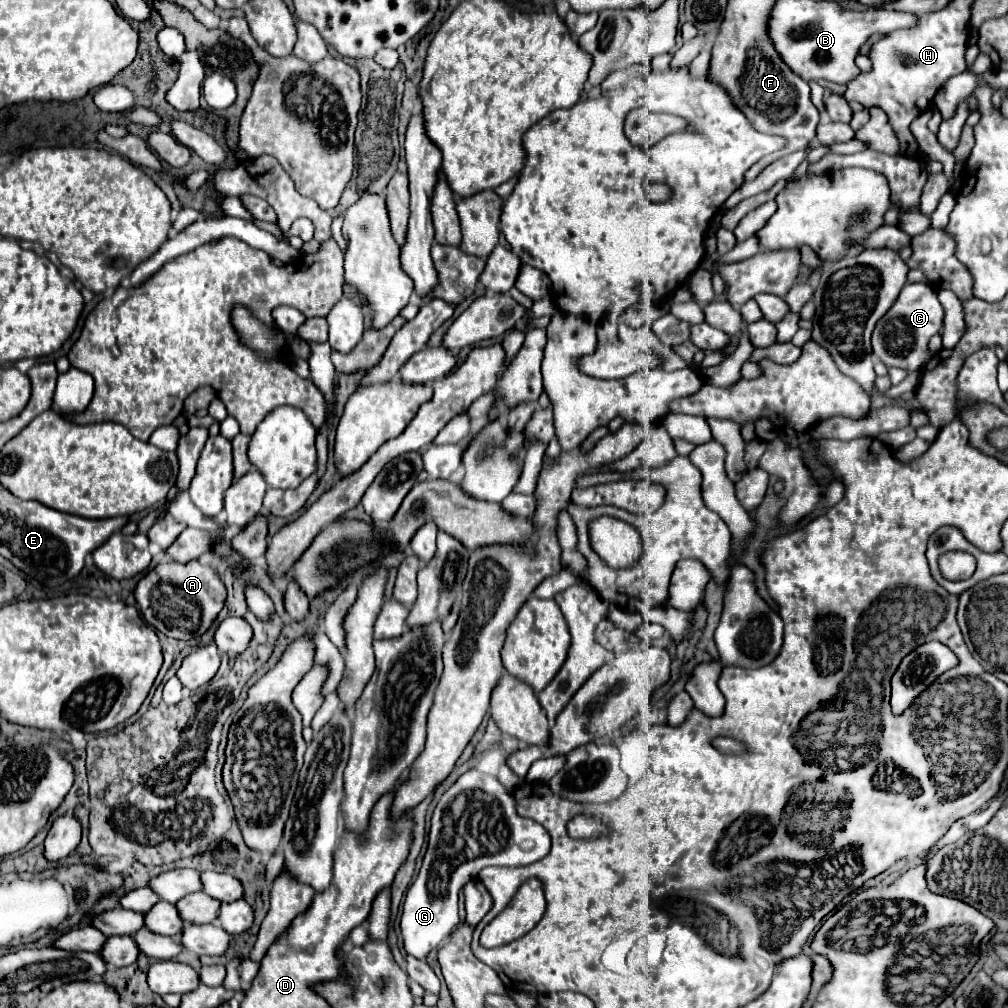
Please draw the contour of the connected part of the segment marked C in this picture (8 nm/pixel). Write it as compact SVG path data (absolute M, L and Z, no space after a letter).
M906 284L896 300L896 304L880 318L880 324L876 324L876 332L872 334L872 350L874 354L890 368L890 366L896 366L896 368L904 368L904 370L920 370L928 360L930 360L930 354L928 354L928 340L940 332L942 328L942 318L944 318L944 308L940 306L938 298L936 298L936 290L934 288L928 288L928 284Z

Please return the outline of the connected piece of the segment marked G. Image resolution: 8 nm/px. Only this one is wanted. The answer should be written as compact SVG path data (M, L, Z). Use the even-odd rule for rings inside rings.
M470 770L450 786L434 814L428 834L428 850L422 860L422 868L406 892L404 914L400 920L404 950L424 960L430 950L444 942L458 920L458 892L460 888L478 876L486 866L528 866L542 860L550 852L548 832L534 820L522 818L516 812L512 792L504 788L496 778ZM456 798L466 798L464 814L454 810ZM490 830L490 832L488 832ZM496 830L496 832L492 832Z

